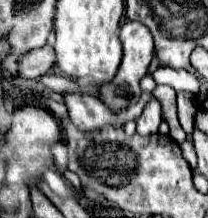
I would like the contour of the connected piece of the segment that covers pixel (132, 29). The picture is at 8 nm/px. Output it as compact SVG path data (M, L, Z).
M126 21L126 23L122 25L122 29L120 29L120 41L122 41L124 55L122 55L118 73L116 73L116 77L114 77L110 83L104 83L104 85L98 87L100 101L102 101L112 113L124 111L124 109L128 109L130 105L138 103L138 99L140 99L140 95L142 95L140 79L148 73L148 65L150 65L150 61L152 61L152 57L154 57L154 41L152 41L152 35L150 35L150 31L146 31L146 27L142 27L142 23Z

